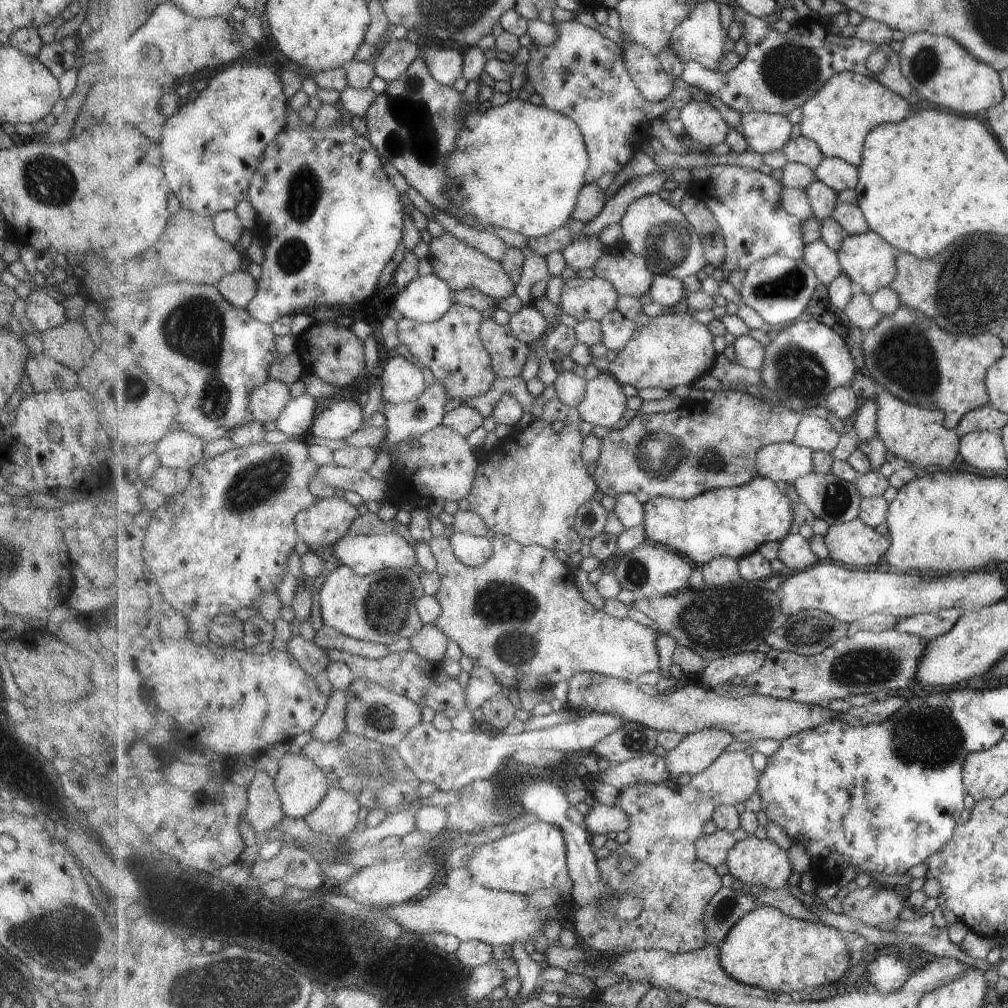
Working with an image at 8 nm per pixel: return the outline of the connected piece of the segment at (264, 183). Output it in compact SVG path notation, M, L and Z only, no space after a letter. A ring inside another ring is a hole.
M340 120L327 131L317 131L312 124L300 122L300 127L290 129L286 126L277 138L265 149L263 162L255 171L251 188L248 192L248 200L256 212L256 220L267 228L267 240L264 243L264 261L261 264L262 272L258 278L256 295L246 306L247 310L257 319L267 324L277 322L285 314L308 314L317 308L339 309L340 306L353 306L367 302L379 288L377 278L381 276L383 268L389 264L389 260L395 256L401 240L403 240L403 226L405 226L405 204L401 200L399 190L389 180L387 172L381 166L381 158L378 150L368 137L360 136L353 126L341 124Z

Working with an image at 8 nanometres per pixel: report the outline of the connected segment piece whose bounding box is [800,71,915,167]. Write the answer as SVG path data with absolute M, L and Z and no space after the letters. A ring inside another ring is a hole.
M853 71L834 74L826 82L826 85L801 108L803 114L800 122L801 134L819 144L826 157L837 157L858 167L861 166L862 160L865 158L866 138L870 132L882 124L901 122L909 118L915 110L915 107L903 96L886 88L883 85L883 80Z

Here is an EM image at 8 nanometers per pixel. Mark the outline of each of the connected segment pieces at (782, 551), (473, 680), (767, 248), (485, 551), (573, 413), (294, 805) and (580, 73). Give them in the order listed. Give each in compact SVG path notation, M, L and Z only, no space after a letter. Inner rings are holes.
M799 533L790 534L780 542L778 558L790 573L805 571L821 561L813 552L810 541Z
M475 667L469 672L469 682L467 687L466 706L470 711L481 708L487 700L501 693L502 684L485 667Z
M713 164L695 168L691 178L703 182L697 191L707 210L714 214L716 226L725 237L728 255L721 270L727 269L729 273L737 268L747 270L760 260L776 254L803 258L807 246L803 238L804 222L798 216L791 216L783 206L785 186L781 182L761 170Z
M455 532L450 541L453 552L470 567L480 567L494 553L493 541L489 537Z
M522 376L513 378L495 378L493 388L475 398L468 398L460 405L471 408L479 412L483 418L492 414L496 402L504 394L511 394L519 400L524 413L529 413L532 420L526 429L517 430L513 436L504 438L500 444L499 452L491 454L487 462L479 465L478 475L472 486L472 491L468 494L468 507L483 517L493 534L509 535L522 545L539 545L547 547L552 551L566 552L571 554L577 552L583 546L582 536L576 528L576 516L578 510L591 499L600 496L600 488L594 477L587 472L587 466L581 458L581 448L583 448L583 437L587 433L588 426L585 424L582 414L575 407L564 404L558 398L556 386L551 383L545 386L542 392L534 398L528 393L525 380ZM560 421L563 427L555 432L552 423Z
M305 751L299 754L286 753L279 760L279 770L275 777L276 789L282 800L284 814L292 819L303 819L315 807L322 804L327 792L332 787L326 772Z
M577 20L551 24L557 29L557 40L550 45L532 42L525 76L542 98L542 104L571 117L579 125L590 152L586 182L595 183L605 174L616 175L623 170L637 146L644 144L641 138L650 134L649 124L657 118L666 120L669 108L681 110L694 100L689 90L676 88L662 101L647 100L631 78L621 46Z

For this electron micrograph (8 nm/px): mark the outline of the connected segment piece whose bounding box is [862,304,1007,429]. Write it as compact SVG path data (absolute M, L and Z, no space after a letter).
M903 304L893 314L885 315L875 328L864 331L862 344L867 370L871 372L879 389L885 388L897 398L924 409L944 410L946 427L950 429L957 428L968 412L990 404L990 392L986 385L987 371L1007 354L1002 338L995 334L953 334L941 328L940 324L924 312Z

